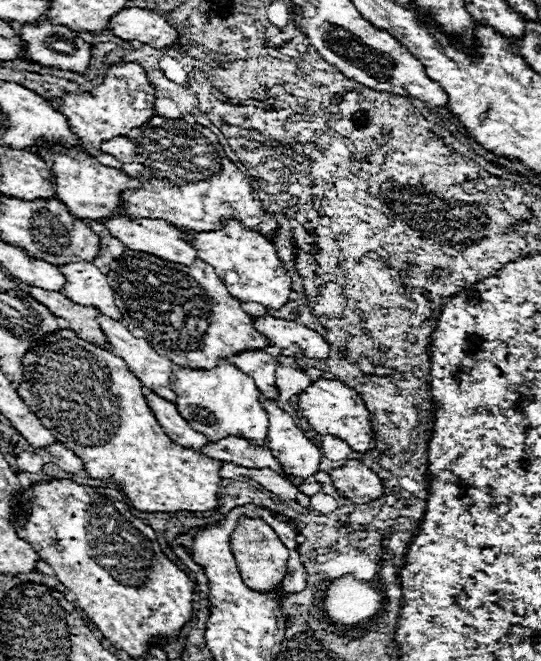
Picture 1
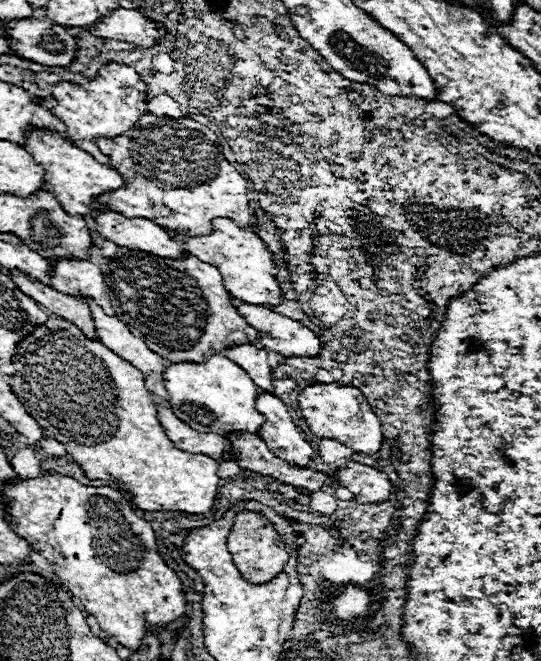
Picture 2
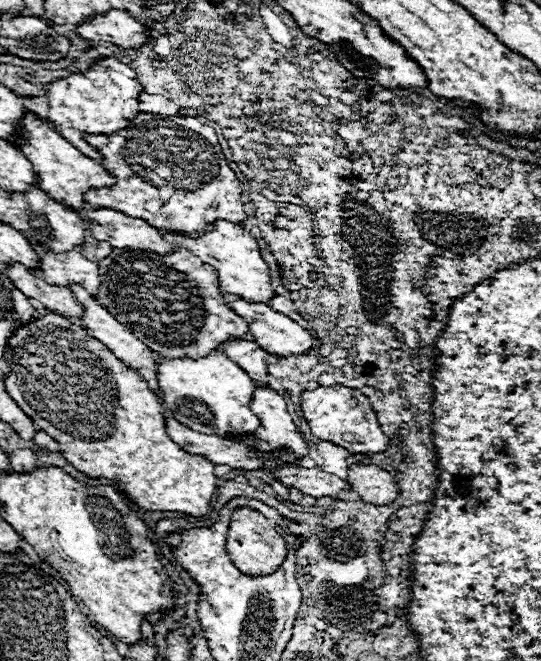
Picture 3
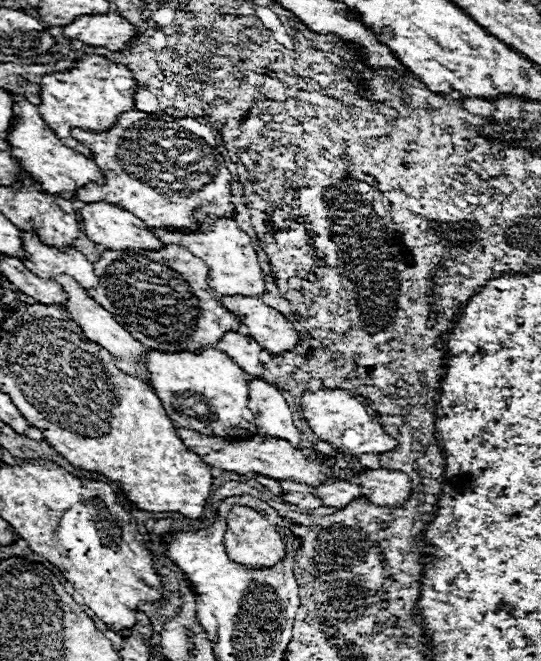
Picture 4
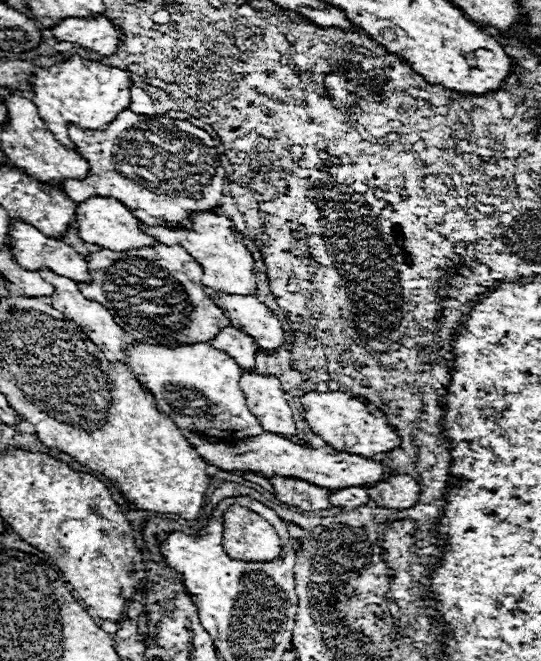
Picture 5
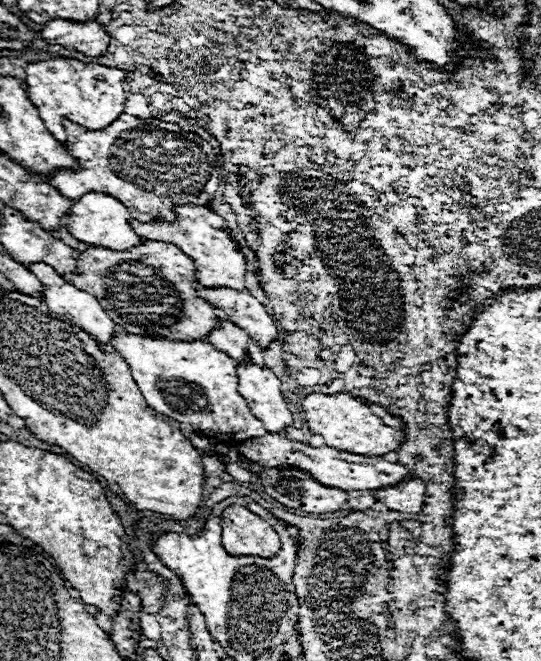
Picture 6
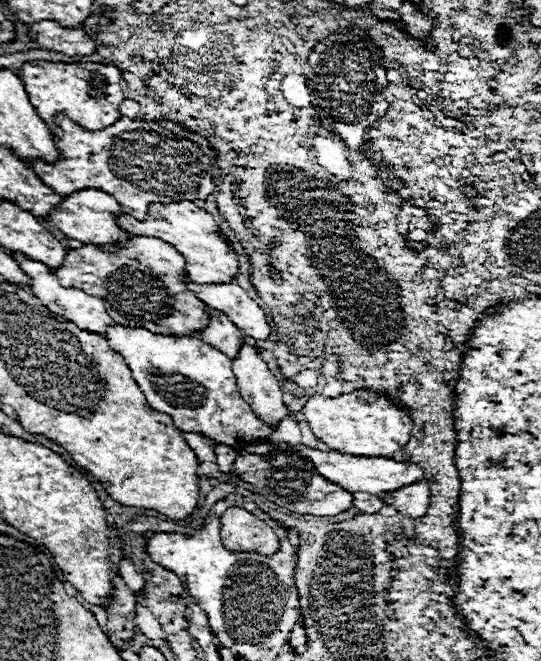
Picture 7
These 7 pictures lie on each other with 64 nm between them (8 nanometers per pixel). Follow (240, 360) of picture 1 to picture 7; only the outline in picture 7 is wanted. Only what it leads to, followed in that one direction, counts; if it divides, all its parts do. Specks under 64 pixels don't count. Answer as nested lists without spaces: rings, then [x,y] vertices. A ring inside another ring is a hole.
[[[210,310],[210,314],[212,322],[198,334],[200,340],[212,344],[214,348],[220,348],[220,352],[224,352],[226,356],[236,358],[244,344],[244,332],[236,324],[232,324],[222,312]]]

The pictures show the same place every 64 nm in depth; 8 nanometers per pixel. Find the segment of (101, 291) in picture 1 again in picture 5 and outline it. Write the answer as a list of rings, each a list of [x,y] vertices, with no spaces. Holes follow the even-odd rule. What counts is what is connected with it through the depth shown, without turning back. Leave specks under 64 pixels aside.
[[[12,220],[10,236],[12,236],[12,254],[22,268],[28,268],[32,272],[38,272],[40,268],[48,268],[48,270],[52,270],[60,276],[68,276],[76,282],[92,280],[90,272],[88,272],[88,262],[82,258],[82,254],[78,254],[72,246],[64,244],[62,240],[52,240],[52,238],[44,236],[40,230],[36,230],[34,226],[18,222],[18,220]]]

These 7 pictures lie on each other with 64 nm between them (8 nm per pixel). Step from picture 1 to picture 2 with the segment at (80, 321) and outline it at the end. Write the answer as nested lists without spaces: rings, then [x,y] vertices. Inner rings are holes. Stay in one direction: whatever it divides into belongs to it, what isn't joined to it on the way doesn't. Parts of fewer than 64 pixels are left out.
[[[18,270],[10,272],[10,278],[16,282],[16,286],[26,296],[30,296],[38,304],[46,306],[50,312],[54,312],[56,316],[68,320],[70,324],[76,324],[80,330],[84,330],[84,334],[90,340],[98,340],[96,326],[94,326],[94,320],[92,320],[88,304],[84,304],[84,302],[80,302],[80,300],[76,300],[76,298],[68,296],[68,294],[62,294],[62,292],[58,292],[54,288],[46,288],[46,286],[42,286],[38,282],[30,280],[28,276],[24,276]]]

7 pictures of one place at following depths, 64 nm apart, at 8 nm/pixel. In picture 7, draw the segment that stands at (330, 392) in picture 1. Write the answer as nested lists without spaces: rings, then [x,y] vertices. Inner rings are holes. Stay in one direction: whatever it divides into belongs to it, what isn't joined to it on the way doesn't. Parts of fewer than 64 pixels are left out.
[[[360,390],[342,394],[338,398],[324,398],[320,394],[314,394],[304,404],[302,414],[304,420],[310,424],[314,436],[326,442],[330,450],[352,456],[390,458],[392,454],[400,452],[406,446],[412,430],[412,420],[408,418],[402,406],[378,394],[366,394]]]

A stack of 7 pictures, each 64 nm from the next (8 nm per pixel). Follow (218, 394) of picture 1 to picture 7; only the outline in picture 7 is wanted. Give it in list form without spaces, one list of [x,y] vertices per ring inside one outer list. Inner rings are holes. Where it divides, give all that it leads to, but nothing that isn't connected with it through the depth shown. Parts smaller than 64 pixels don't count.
[[[114,324],[106,332],[108,344],[120,352],[132,370],[132,378],[136,384],[142,388],[150,408],[156,408],[156,412],[164,412],[172,416],[174,426],[180,432],[196,432],[204,434],[218,444],[234,446],[238,442],[250,442],[258,438],[268,438],[272,428],[266,426],[248,406],[248,402],[242,400],[242,396],[236,390],[236,376],[232,372],[232,358],[222,354],[210,344],[204,344],[200,338],[194,336],[182,336],[182,338],[172,338],[172,336],[162,336],[162,334],[152,334],[144,328],[126,328],[120,324]]]

